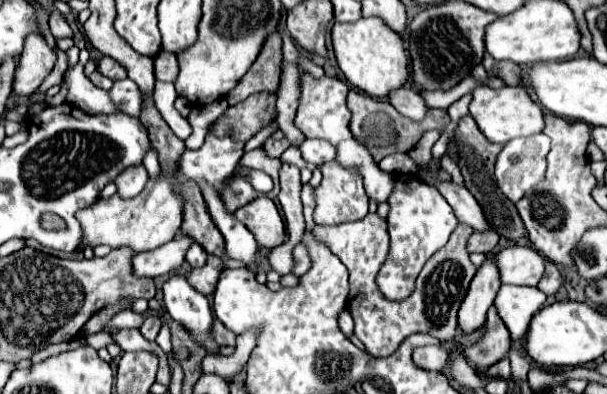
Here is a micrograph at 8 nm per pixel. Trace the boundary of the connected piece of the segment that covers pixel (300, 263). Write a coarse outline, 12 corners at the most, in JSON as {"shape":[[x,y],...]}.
{"shape":[[303,243],[295,247],[295,275],[311,269],[311,257]]}

